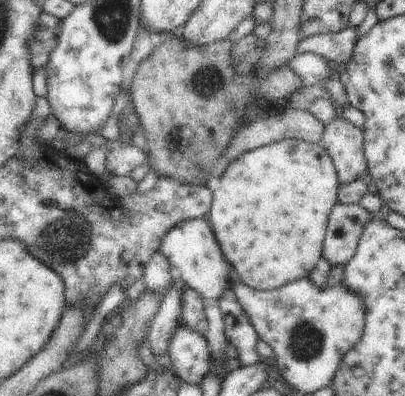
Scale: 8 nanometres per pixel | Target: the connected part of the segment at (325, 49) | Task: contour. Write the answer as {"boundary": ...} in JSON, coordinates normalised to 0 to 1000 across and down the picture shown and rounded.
{"boundary":[[[859,68],[837,83],[810,83],[770,96],[751,96],[743,106],[738,131],[778,131],[802,141],[807,149],[837,164],[864,162],[874,146],[886,104],[889,68]]]}

